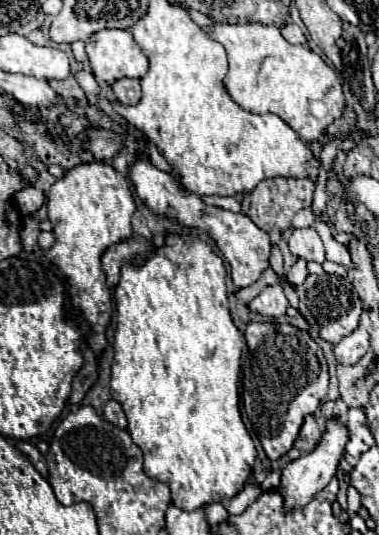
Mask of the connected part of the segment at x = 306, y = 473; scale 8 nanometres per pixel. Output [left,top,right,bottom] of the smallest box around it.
[278,416,348,510]

